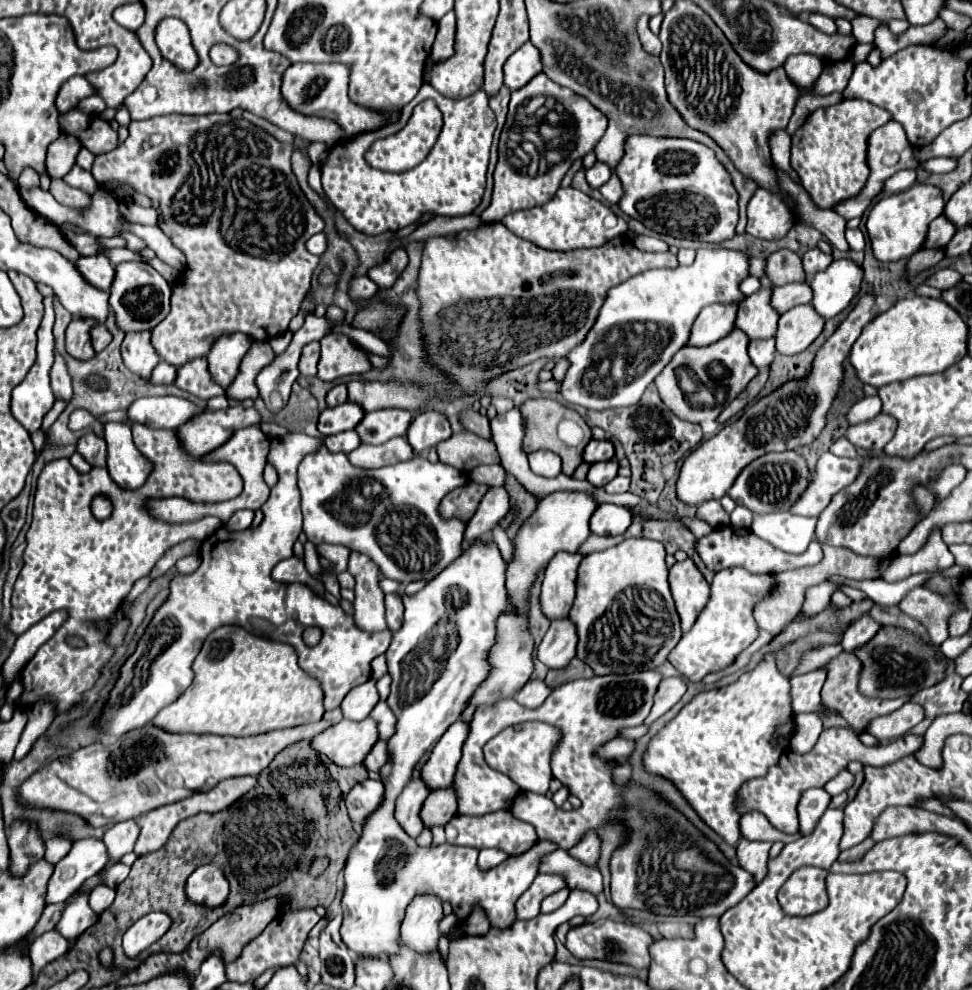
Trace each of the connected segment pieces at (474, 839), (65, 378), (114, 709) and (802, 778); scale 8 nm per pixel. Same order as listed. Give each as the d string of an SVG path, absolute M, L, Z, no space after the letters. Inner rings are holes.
M500 810L494 814L486 814L486 816L460 816L460 814L454 816L446 824L446 840L456 846L472 846L472 848L480 848L480 850L482 848L500 848L506 854L514 856L514 854L528 852L538 842L538 834L532 824L512 818L512 814L508 810Z
M54 352L56 360L54 360L54 366L50 370L50 378L52 378L52 392L56 398L60 400L70 400L72 398L72 378L68 374L66 368L66 360L62 360L64 356Z
M242 428L220 448L202 457L212 462L228 461L238 468L243 480L242 494L238 498L220 504L192 504L184 498L156 502L156 516L166 522L182 523L197 515L212 515L222 520L222 526L214 536L204 540L200 548L200 568L190 576L180 574L172 580L168 600L158 608L150 622L150 630L146 628L136 652L122 666L116 688L110 692L110 702L100 720L100 726L108 736L122 736L136 730L148 724L160 708L172 704L194 680L192 662L198 656L204 638L224 624L248 628L250 620L250 630L280 642L290 642L298 652L298 664L304 666L308 674L320 678L326 710L338 708L354 686L364 684L370 678L370 662L388 650L392 632L386 628L380 634L366 634L356 626L354 616L346 614L340 606L332 606L306 584L278 584L270 578L272 568L280 560L292 556L292 544L302 530L296 468L318 444L322 444L320 438L306 434L288 434L270 442L260 428ZM266 456L280 476L272 494L262 478ZM248 458L252 458L252 462L248 462ZM240 466L244 466L244 470L240 470ZM260 506L264 512L260 526L244 532L230 532L226 528L228 518L232 518L236 510L258 510ZM308 626L318 626L322 630L322 638L316 646L306 646L302 640L302 632Z
M846 728L824 730L818 738L818 744L812 748L812 752L802 754L802 756L794 754L794 752L786 752L780 758L780 762L768 770L768 774L764 778L752 778L752 780L744 782L744 786L740 786L738 796L736 796L736 810L738 810L738 814L746 814L750 810L762 812L776 830L780 830L784 834L794 834L794 832L798 832L796 804L804 790L814 788L814 786L824 786L840 770L844 770L846 764L852 760L860 760L860 762L864 762L864 765L880 767L882 764L895 762L910 752L916 752L922 744L924 744L924 736L904 734L902 738L890 742L888 746L864 746L864 744L860 744L858 734L854 734L852 730L846 730Z

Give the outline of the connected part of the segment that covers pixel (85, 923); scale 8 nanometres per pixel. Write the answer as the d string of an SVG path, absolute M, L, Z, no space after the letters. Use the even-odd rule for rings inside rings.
M82 892L78 896L70 896L70 902L62 910L62 918L56 924L56 930L68 940L78 938L84 930L88 930L98 916L92 912L88 904L88 892Z

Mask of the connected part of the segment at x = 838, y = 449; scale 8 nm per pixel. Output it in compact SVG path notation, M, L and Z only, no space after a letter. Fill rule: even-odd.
M842 436L838 438L832 446L830 446L830 452L834 456L842 456L842 458L856 458L856 448Z

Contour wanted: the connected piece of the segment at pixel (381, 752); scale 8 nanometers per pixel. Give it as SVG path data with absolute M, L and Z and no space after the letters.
M378 740L376 746L372 748L372 752L366 756L364 764L368 770L372 772L380 772L380 768L388 762L388 748L386 748L386 742L384 740Z

